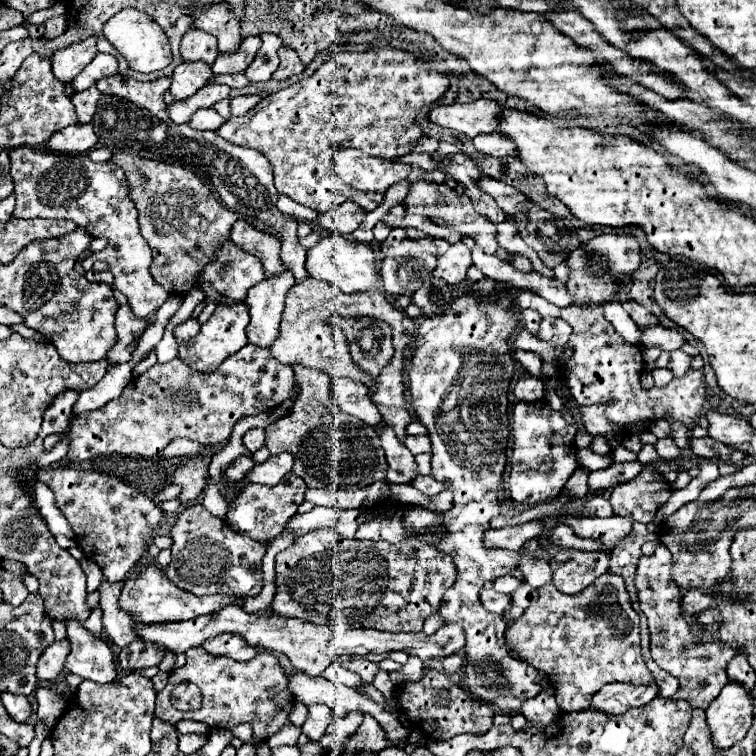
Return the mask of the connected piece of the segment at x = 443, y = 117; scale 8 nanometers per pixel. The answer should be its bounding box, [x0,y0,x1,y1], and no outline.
[428,100,500,138]

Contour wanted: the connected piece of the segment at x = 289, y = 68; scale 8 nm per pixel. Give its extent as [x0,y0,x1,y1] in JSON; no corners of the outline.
[272,46,304,80]

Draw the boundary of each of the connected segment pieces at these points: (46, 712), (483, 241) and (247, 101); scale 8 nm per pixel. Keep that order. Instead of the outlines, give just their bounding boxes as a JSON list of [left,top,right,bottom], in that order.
[[36,688,66,732],[404,165,500,255],[230,94,260,116]]

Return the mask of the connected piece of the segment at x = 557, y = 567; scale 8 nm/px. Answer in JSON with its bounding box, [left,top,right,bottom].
[552,548,608,594]

